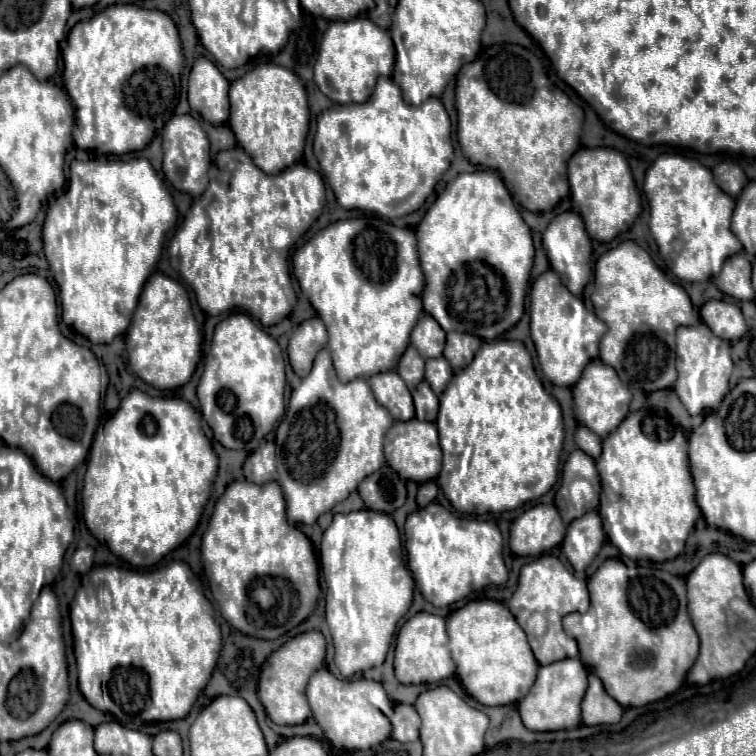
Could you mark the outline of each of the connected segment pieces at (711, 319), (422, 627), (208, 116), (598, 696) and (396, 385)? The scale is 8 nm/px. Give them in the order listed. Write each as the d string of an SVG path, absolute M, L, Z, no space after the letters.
M710 299L700 307L700 315L710 331L726 341L736 341L746 333L744 315L734 303Z
M416 613L408 619L396 637L396 657L394 657L396 679L404 685L420 685L420 683L438 683L456 673L456 665L448 651L446 637L446 621L438 615Z
M198 57L190 71L188 103L202 115L204 121L212 125L222 125L228 121L228 81L206 57Z
M590 673L588 675L588 691L586 701L582 701L582 723L584 725L602 725L602 723L618 723L624 709L604 691L602 681Z
M396 371L378 373L368 379L376 401L386 407L396 421L410 421L414 417L412 395Z

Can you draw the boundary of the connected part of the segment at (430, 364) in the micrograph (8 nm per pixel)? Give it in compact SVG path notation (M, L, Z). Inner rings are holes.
M444 357L426 361L426 381L430 383L430 387L434 389L436 395L440 395L446 389L450 377L452 377L452 369Z

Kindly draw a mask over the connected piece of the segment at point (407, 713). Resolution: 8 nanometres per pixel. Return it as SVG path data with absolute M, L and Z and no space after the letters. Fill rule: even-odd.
M390 703L390 723L392 723L392 737L400 743L416 741L420 729L420 717L412 705Z

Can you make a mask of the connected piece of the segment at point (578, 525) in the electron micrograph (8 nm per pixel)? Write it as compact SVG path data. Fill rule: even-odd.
M592 511L580 519L574 519L568 525L568 533L564 537L562 551L568 557L574 571L582 573L598 555L602 543L604 543L602 519L596 511Z

